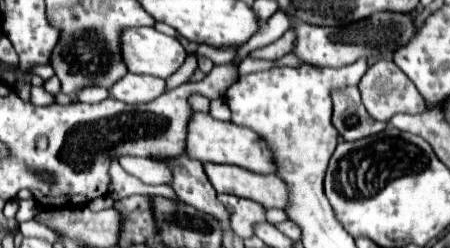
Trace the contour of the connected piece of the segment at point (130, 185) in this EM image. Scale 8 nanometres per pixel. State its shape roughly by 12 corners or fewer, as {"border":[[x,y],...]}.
{"border":[[118,159],[110,161],[112,199],[140,195],[166,195],[166,185],[138,183]]}

